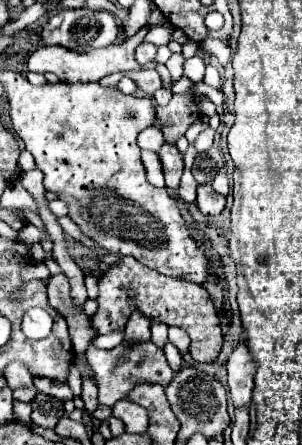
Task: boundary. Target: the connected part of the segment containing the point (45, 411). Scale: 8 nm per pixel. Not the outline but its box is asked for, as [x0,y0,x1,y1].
[30,394,64,428]

